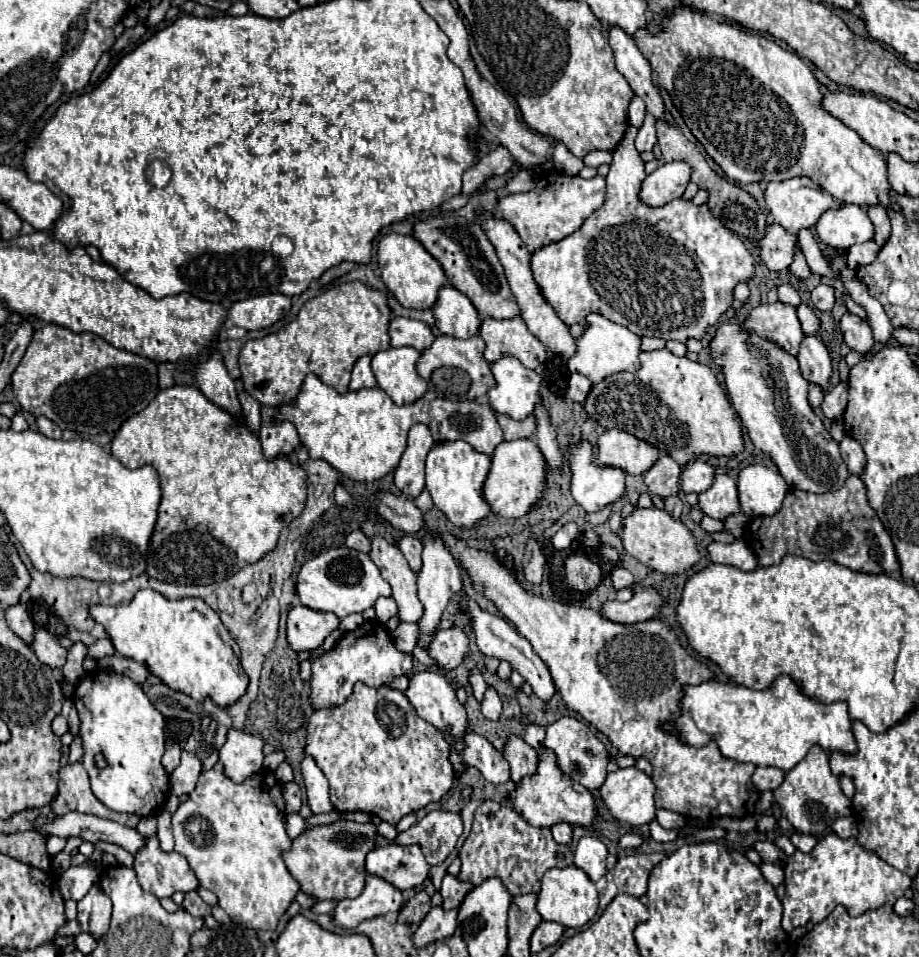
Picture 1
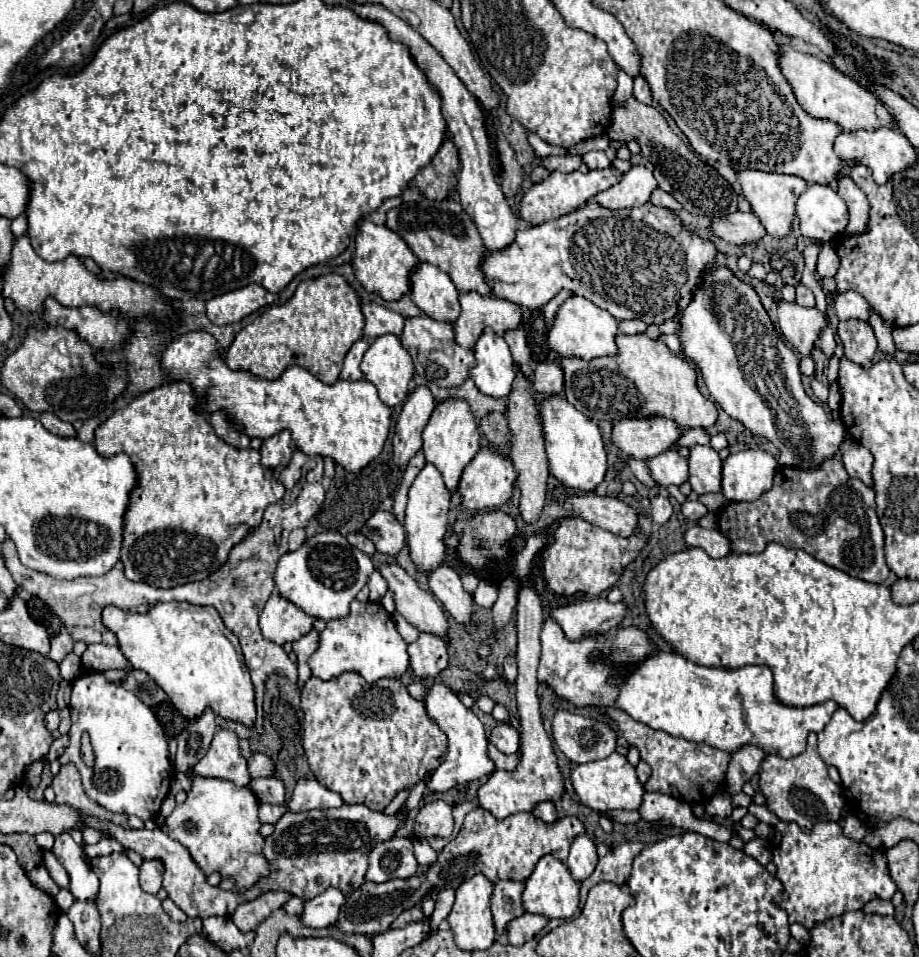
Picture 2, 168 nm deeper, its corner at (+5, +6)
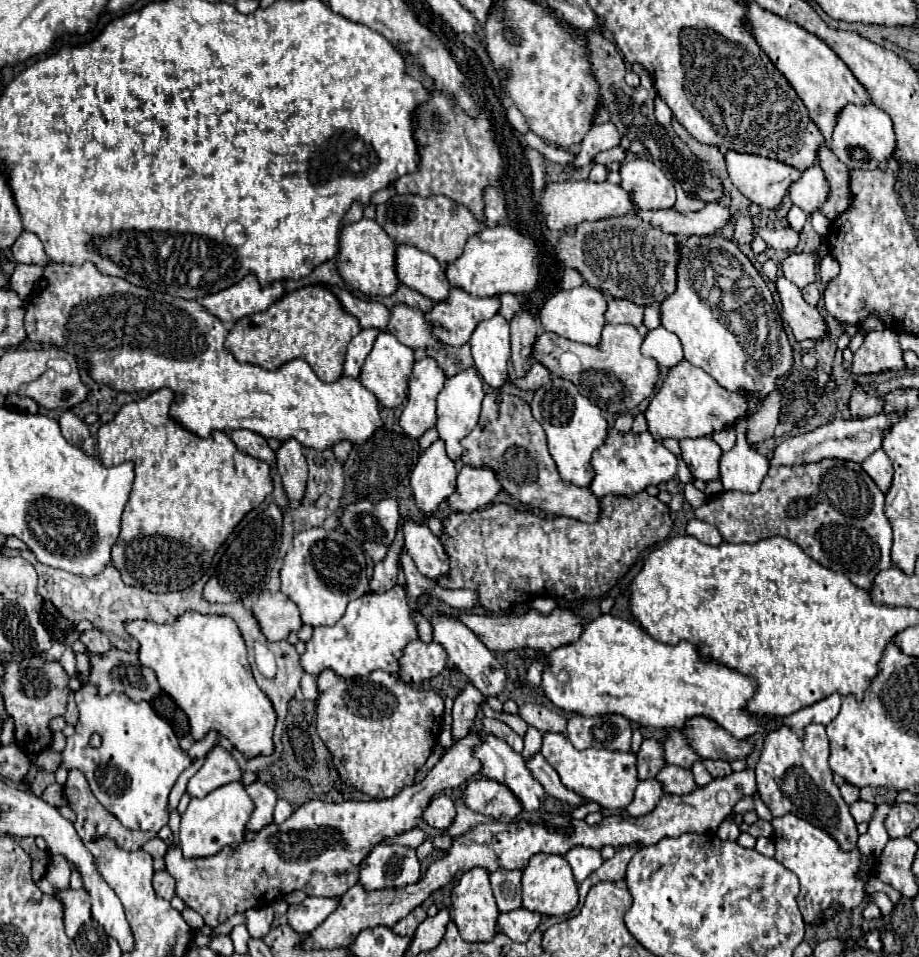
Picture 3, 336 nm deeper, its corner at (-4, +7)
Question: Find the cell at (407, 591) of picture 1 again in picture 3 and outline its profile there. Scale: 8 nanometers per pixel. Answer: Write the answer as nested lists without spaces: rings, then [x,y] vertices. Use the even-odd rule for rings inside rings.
[[[435,613],[431,615],[429,619],[431,627],[433,627],[433,641],[435,643],[441,643],[449,655],[449,661],[459,669],[463,671],[469,681],[485,695],[485,697],[493,697],[497,693],[503,691],[505,687],[505,669],[501,667],[501,663],[497,661],[497,657],[483,645],[479,640],[479,637],[467,627],[463,625],[459,619],[447,615],[447,613]]]

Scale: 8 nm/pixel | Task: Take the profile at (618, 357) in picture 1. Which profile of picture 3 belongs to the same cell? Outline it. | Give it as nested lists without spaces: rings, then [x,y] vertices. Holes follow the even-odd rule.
[[[581,285],[573,291],[557,289],[543,305],[539,317],[545,327],[545,331],[555,333],[559,337],[585,343],[591,347],[597,347],[601,343],[601,331],[605,327],[605,311],[607,311],[607,299],[597,289],[591,289],[589,285]]]

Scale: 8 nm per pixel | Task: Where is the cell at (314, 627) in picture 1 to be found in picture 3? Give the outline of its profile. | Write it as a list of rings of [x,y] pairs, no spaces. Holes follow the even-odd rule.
[[[265,593],[253,605],[263,635],[269,641],[283,641],[289,633],[299,633],[303,621],[297,605],[283,593]]]

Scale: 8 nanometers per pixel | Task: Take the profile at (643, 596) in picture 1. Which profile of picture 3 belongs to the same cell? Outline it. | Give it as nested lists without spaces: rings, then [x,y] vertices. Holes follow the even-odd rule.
[[[555,609],[549,615],[541,615],[537,611],[525,611],[521,615],[473,615],[463,613],[459,617],[491,651],[519,651],[533,649],[541,653],[551,653],[557,647],[575,643],[587,625],[587,619],[569,609]]]

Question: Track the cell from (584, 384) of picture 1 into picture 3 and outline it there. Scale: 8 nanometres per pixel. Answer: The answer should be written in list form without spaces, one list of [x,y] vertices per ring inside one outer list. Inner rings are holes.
[[[535,361],[535,363],[531,365],[531,371],[527,373],[527,377],[523,377],[523,381],[515,381],[515,379],[513,379],[513,383],[515,383],[519,389],[523,389],[523,391],[537,391],[537,389],[545,387],[549,381],[551,381],[551,373],[549,373],[549,369],[547,369],[543,363],[539,363],[539,361]]]

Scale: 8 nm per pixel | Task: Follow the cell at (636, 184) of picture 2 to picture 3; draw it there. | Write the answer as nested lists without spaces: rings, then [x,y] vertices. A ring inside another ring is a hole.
[[[561,181],[561,183],[549,183],[541,197],[541,209],[547,227],[561,231],[565,227],[575,227],[579,221],[597,221],[603,217],[619,217],[637,211],[637,205],[633,203],[633,195],[625,191],[621,185],[611,183],[591,183],[591,181]]]

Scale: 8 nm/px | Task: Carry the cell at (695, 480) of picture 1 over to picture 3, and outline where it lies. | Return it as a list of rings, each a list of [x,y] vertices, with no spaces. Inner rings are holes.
[[[609,429],[607,445],[603,449],[595,451],[595,457],[591,459],[591,465],[595,469],[595,479],[589,485],[589,489],[597,497],[605,497],[609,493],[615,495],[631,495],[639,493],[649,485],[661,485],[671,481],[677,475],[677,457],[665,449],[661,443],[657,443],[647,431],[641,435],[629,433],[625,437],[617,435],[613,429]]]

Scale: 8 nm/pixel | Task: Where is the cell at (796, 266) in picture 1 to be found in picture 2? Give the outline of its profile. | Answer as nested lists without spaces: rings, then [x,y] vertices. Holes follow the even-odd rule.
[[[738,170],[736,176],[738,176],[738,182],[742,186],[746,200],[752,206],[754,216],[762,222],[766,232],[772,236],[778,236],[778,238],[786,236],[790,232],[792,220],[796,216],[796,212],[794,212],[796,198],[806,190],[806,182],[798,176],[770,174],[770,172],[762,172],[762,170]]]

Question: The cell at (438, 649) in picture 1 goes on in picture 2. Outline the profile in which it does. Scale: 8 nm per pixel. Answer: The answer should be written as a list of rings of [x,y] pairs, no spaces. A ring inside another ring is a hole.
[[[420,634],[416,642],[408,644],[408,656],[410,656],[410,668],[416,678],[428,678],[438,676],[448,666],[448,644],[434,636],[434,634]]]

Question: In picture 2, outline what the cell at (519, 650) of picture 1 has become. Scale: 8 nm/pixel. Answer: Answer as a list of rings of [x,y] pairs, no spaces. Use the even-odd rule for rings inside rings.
[[[442,564],[428,572],[426,578],[432,594],[442,602],[452,618],[460,624],[470,624],[470,618],[474,614],[474,602],[462,588],[460,576],[448,564]]]

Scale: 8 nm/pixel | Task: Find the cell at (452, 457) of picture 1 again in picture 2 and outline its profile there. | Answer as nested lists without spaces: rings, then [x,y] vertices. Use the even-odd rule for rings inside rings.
[[[446,398],[446,400],[438,402],[426,428],[424,428],[422,438],[424,438],[422,450],[426,454],[426,460],[432,462],[440,470],[440,474],[446,482],[446,488],[450,492],[454,492],[458,482],[460,482],[464,466],[480,450],[480,434],[476,430],[476,420],[474,420],[474,414],[470,410],[470,404],[466,400],[460,400],[460,398]]]

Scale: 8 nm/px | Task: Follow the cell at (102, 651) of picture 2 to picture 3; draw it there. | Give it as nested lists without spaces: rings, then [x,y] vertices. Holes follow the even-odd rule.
[[[97,629],[83,633],[83,635],[81,635],[81,641],[83,641],[83,645],[87,647],[87,651],[89,651],[89,653],[95,653],[95,655],[105,655],[105,653],[113,647],[111,641],[107,639],[107,635],[103,635],[103,633],[97,631]]]

